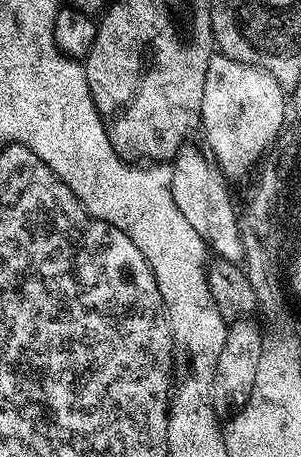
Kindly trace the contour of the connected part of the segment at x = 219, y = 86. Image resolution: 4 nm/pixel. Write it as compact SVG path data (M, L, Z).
M223 53L212 55L207 64L207 71L209 74L205 83L205 103L199 111L199 130L201 126L202 132L205 133L204 145L208 149L217 150L211 158L218 169L224 167L229 174L238 175L244 173L244 169L248 168L249 163L260 153L273 131L283 128L277 122L277 118L281 118L281 96L275 85L275 76L258 66L231 60Z

